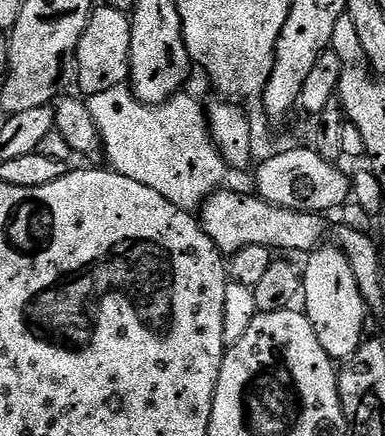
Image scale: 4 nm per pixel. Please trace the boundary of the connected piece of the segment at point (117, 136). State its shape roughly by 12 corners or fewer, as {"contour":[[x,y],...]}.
{"contour":[[87,104],[113,172],[200,210],[226,184],[206,106]]}

